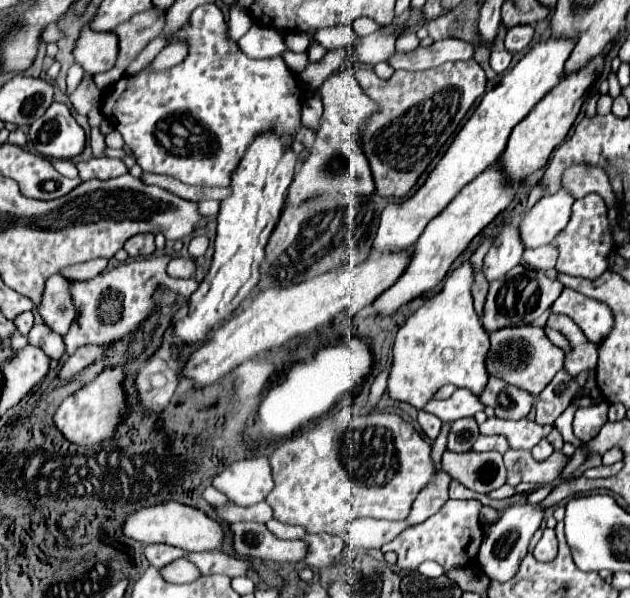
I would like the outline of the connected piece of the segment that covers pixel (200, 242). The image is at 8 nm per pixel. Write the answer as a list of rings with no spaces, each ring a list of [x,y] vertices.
[[[204,235],[194,237],[194,239],[190,241],[190,245],[188,245],[188,253],[190,253],[190,257],[192,257],[192,259],[196,259],[196,257],[204,255],[204,253],[206,253],[206,249],[208,249],[208,239],[206,239]]]

